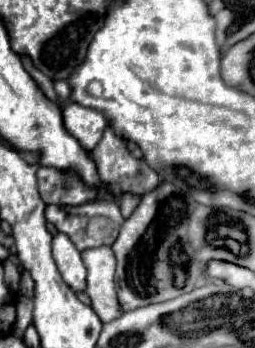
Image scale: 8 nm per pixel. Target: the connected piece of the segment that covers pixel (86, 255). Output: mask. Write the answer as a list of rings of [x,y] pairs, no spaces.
[[[111,246],[89,248],[81,252],[87,266],[85,294],[91,298],[91,308],[103,322],[111,322],[123,314],[115,288],[115,256]]]

